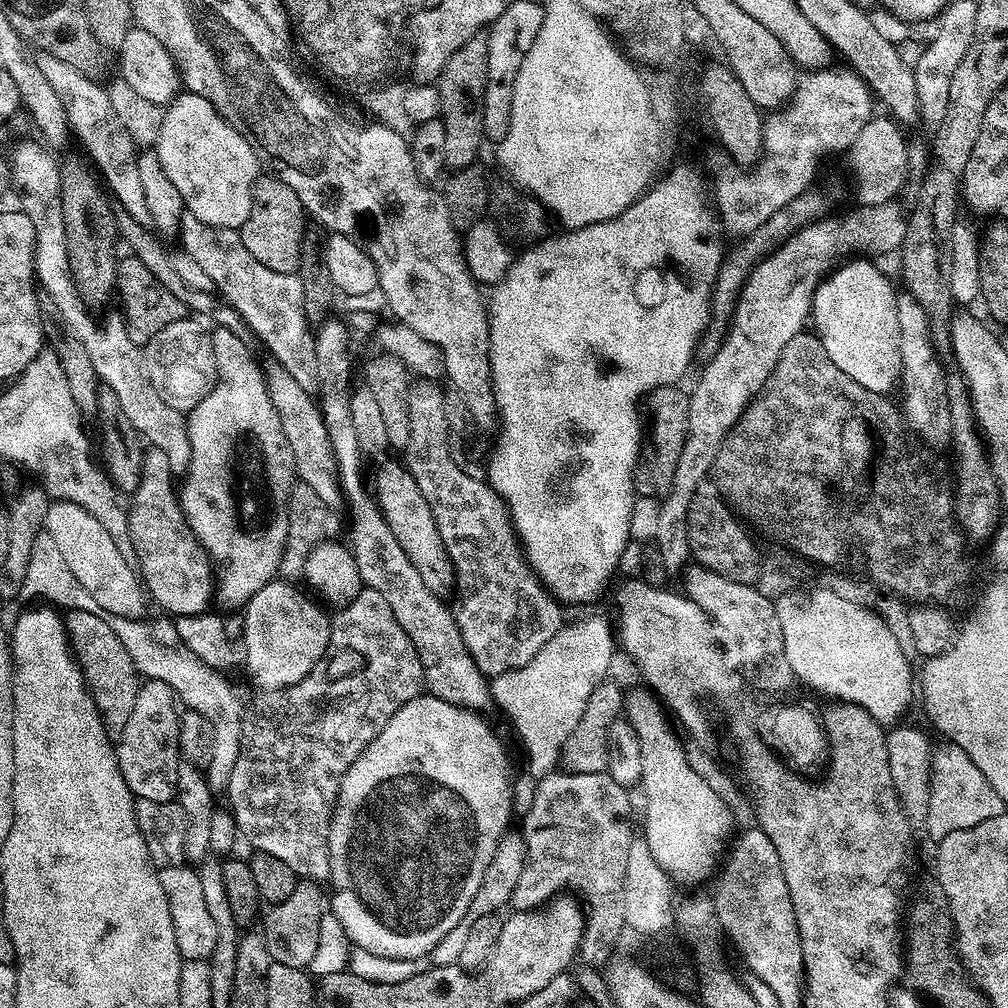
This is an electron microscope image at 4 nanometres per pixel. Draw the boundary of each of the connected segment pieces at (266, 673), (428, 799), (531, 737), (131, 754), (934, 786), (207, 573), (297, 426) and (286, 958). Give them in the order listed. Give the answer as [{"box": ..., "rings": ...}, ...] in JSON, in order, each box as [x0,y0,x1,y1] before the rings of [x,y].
[{"box":[242,578,332,690],"rings":[[[277,578],[271,584],[262,586],[258,594],[251,596],[242,612],[244,615],[244,668],[248,671],[249,678],[257,684],[255,687],[260,690],[285,688],[298,682],[308,676],[310,670],[314,670],[316,663],[328,650],[332,633],[330,616],[323,612],[325,609],[311,595],[303,596],[292,584],[295,583]]]},{"box":[328,694,512,959],"rings":[[[431,694],[416,696],[406,706],[402,706],[382,726],[378,735],[364,747],[360,757],[346,770],[340,783],[340,793],[336,807],[332,809],[332,821],[328,831],[330,850],[330,912],[337,916],[344,927],[349,941],[357,948],[365,948],[372,954],[390,959],[418,959],[427,957],[459,924],[465,923],[470,902],[482,886],[482,878],[490,866],[506,829],[509,827],[508,815],[512,812],[512,784],[508,781],[508,752],[496,732],[483,720],[479,711],[461,708]]]},{"box":[494,620,614,778],"rings":[[[580,620],[577,624],[565,623],[564,627],[550,638],[522,666],[517,672],[503,672],[495,677],[494,692],[498,697],[498,704],[505,708],[510,715],[516,719],[516,728],[525,744],[528,747],[528,768],[534,778],[539,778],[547,772],[557,771],[560,764],[560,748],[570,738],[574,726],[578,726],[578,718],[582,718],[582,710],[586,710],[586,702],[590,702],[590,694],[600,684],[605,683],[608,667],[612,664],[612,644],[614,648],[614,636],[608,633],[608,628],[600,620]]]},{"box":[114,679,182,802],"rings":[[[145,679],[141,683],[138,698],[134,698],[134,710],[130,710],[130,719],[114,744],[122,778],[126,778],[126,786],[130,786],[136,800],[166,802],[177,795],[178,766],[182,763],[181,715],[171,686],[164,681],[152,679]]]},{"box":[924,742,1006,842],"rings":[[[946,742],[938,747],[931,755],[930,790],[927,818],[924,829],[932,841],[938,842],[947,834],[956,830],[970,829],[986,822],[989,818],[997,817],[1006,811],[1002,798],[998,797],[990,782],[982,775],[982,770],[971,761],[966,750],[957,744]]]},{"box":[126,447,214,618],"rings":[[[149,447],[144,453],[140,481],[130,496],[132,505],[126,508],[130,538],[141,563],[140,580],[151,603],[176,618],[199,616],[209,611],[208,603],[214,600],[214,561],[190,530],[180,508],[177,481],[172,480],[170,458],[163,450]]]},{"box":[266,362,342,505],"rings":[[[280,362],[273,365],[266,372],[268,393],[270,402],[274,402],[274,410],[278,410],[282,434],[286,434],[286,442],[290,442],[290,450],[296,459],[296,475],[303,483],[314,486],[314,494],[318,494],[324,504],[335,505],[335,500],[339,501],[342,496],[340,478],[336,475],[335,447],[324,425],[317,397],[311,391],[308,393],[304,389],[307,387],[301,381],[295,380]]]},{"box":[262,878,326,969],"rings":[[[307,878],[297,879],[294,890],[280,904],[273,904],[263,913],[262,935],[268,955],[275,963],[307,969],[318,947],[318,930],[326,912],[326,892],[319,883]]]}]

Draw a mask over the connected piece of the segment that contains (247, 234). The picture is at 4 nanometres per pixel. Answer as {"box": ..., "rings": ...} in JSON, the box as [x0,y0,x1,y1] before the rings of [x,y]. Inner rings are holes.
{"box":[238,174,306,274],"rings":[[[274,174],[257,176],[252,187],[252,205],[250,218],[238,230],[242,238],[242,246],[262,262],[262,266],[270,266],[270,270],[278,270],[278,274],[296,274],[300,271],[300,251],[304,241],[306,225],[304,203],[298,198],[286,182],[282,182]]]}

